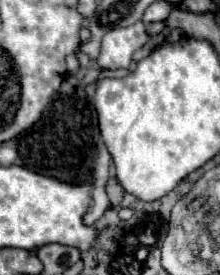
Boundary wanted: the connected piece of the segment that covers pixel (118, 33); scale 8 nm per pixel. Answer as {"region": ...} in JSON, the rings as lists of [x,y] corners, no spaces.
{"region":[[[132,24],[128,28],[116,28],[106,32],[102,38],[102,48],[98,56],[100,68],[108,70],[118,70],[118,68],[128,68],[132,62],[132,54],[142,48],[148,42],[148,34],[144,30],[144,24]]]}

